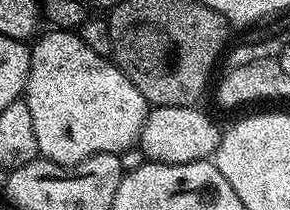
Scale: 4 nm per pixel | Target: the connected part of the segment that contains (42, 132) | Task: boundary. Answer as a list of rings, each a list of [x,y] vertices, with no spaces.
[[[50,30],[44,36],[30,48],[30,73],[24,93],[28,110],[32,110],[32,130],[36,130],[39,153],[57,164],[78,164],[84,158],[101,152],[120,154],[125,148],[135,147],[148,111],[140,90],[132,86],[117,64],[96,54],[96,50],[88,50],[81,35],[70,30]]]

